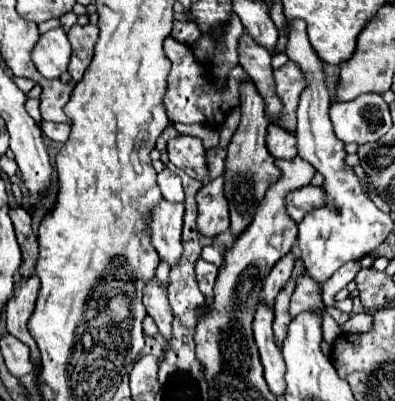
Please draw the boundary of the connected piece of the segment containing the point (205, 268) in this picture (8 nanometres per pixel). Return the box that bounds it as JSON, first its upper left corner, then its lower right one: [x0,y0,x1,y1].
[195,259,219,303]

